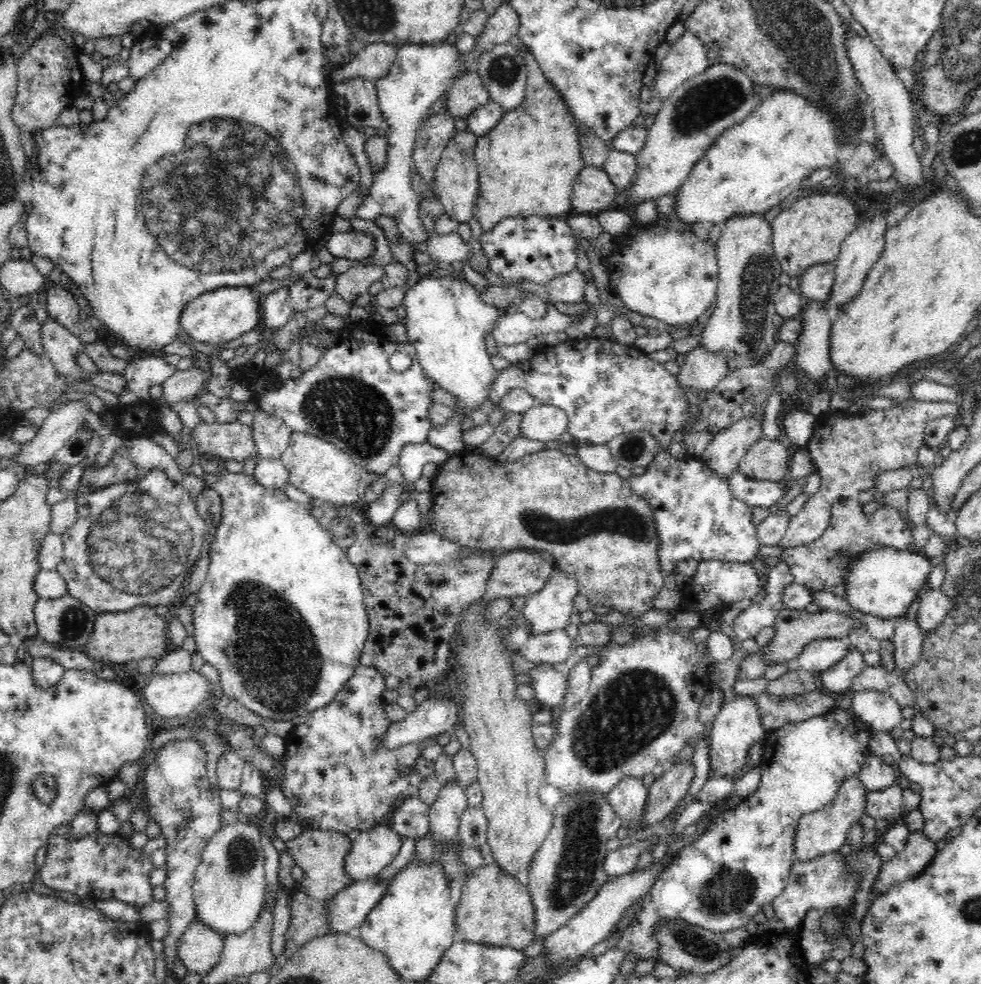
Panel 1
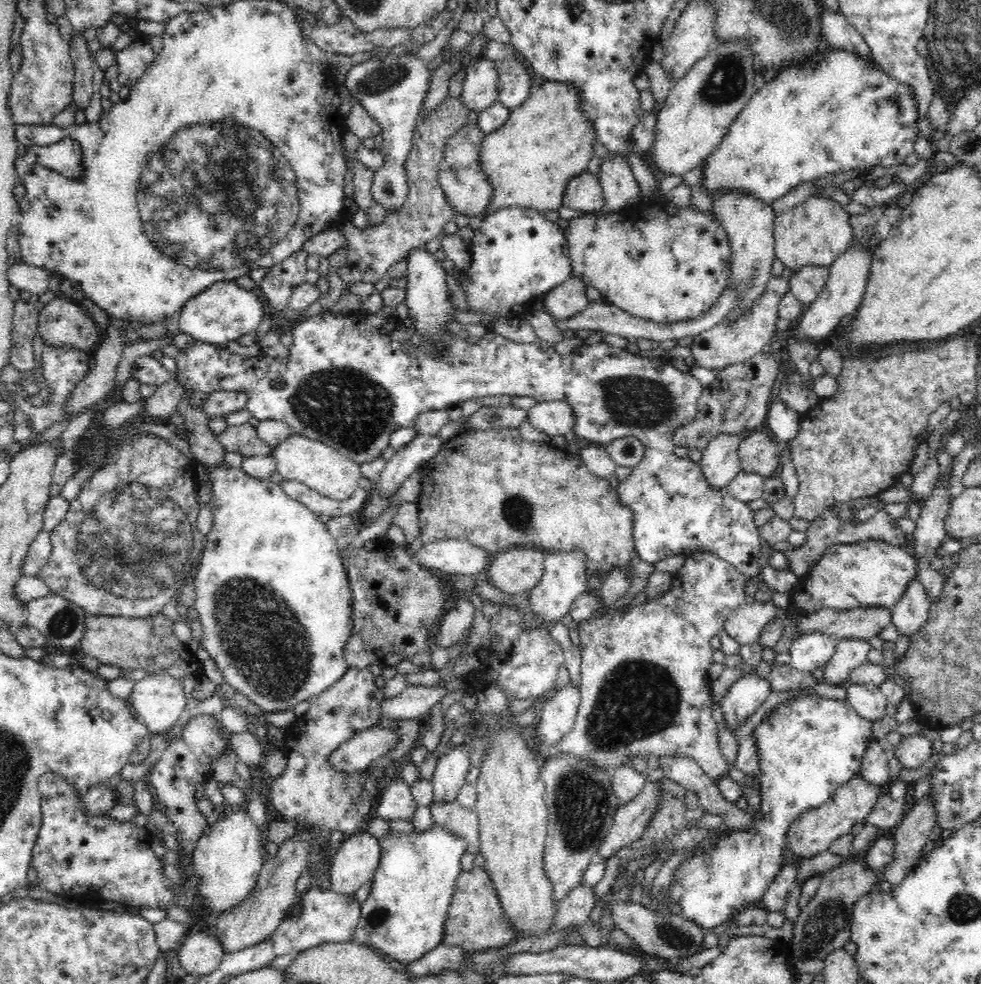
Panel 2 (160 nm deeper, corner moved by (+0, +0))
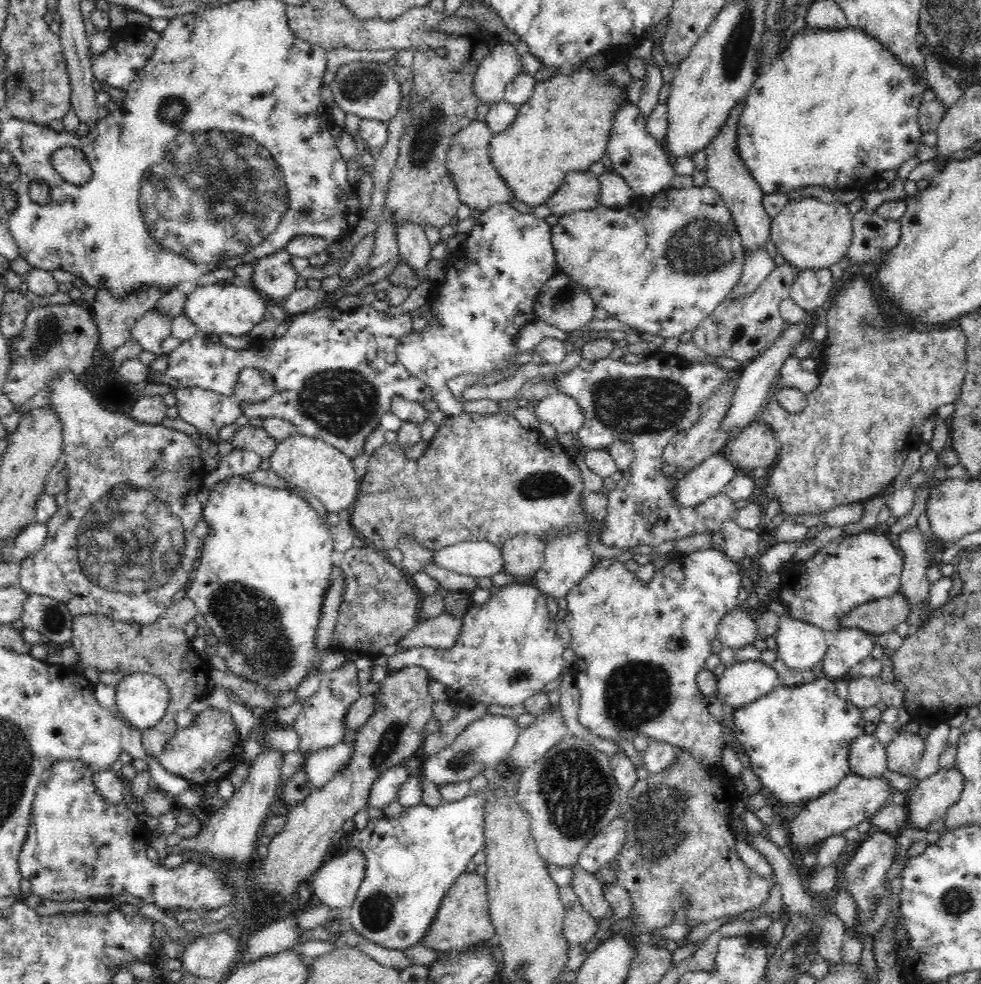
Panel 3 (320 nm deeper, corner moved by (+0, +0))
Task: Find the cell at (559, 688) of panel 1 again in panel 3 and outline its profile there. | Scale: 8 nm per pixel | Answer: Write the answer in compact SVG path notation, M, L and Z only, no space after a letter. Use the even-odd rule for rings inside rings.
M527 584L492 586L490 590L492 594L486 603L480 605L474 603L466 611L462 632L452 648L419 646L402 649L401 652L388 656L388 665L385 667L388 672L414 665L422 667L430 678L454 690L458 698L486 705L514 707L522 705L528 698L542 692L542 689L556 680L567 667L565 661L569 655L556 635L557 621L550 616L544 594L535 585Z

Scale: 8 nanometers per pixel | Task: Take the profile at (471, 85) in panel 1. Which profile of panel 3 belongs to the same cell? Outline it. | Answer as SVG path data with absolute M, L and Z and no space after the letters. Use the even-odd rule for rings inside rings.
M496 41L482 60L474 76L474 93L482 103L503 100L505 87L518 73L524 72L516 47L508 41Z

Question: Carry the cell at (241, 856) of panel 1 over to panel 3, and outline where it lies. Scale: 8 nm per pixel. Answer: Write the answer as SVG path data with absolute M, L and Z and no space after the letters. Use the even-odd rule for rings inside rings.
M259 736L263 745L263 751L255 758L248 771L246 781L235 790L234 796L222 805L218 813L214 814L206 828L203 828L196 836L182 839L178 844L184 850L209 854L211 857L236 862L239 867L249 867L252 860L252 852L260 843L262 835L261 826L267 818L270 805L274 804L277 798L276 790L280 785L280 764L282 756L279 752L264 751L264 740Z

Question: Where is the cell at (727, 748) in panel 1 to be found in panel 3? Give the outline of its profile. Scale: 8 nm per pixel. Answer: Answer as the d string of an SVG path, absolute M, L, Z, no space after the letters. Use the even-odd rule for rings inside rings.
M746 660L724 670L717 693L724 705L733 710L756 702L777 686L777 673L772 666L758 660Z

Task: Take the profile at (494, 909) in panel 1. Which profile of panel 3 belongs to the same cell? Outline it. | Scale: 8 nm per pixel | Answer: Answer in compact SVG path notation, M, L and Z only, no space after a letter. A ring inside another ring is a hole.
M464 872L444 895L432 924L423 936L422 945L446 954L447 952L460 952L460 950L472 948L474 944L488 942L495 935L495 928L489 914L485 875Z

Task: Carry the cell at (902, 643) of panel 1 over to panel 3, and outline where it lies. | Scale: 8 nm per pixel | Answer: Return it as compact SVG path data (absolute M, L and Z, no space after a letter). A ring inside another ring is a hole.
M917 527L900 533L898 546L904 552L900 591L906 595L911 608L930 597L930 585L926 579L926 572L931 566L930 557L926 551L924 536Z

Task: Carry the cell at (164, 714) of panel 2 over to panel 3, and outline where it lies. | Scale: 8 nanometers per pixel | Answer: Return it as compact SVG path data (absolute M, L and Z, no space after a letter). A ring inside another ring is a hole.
M130 673L115 686L117 714L144 732L160 722L170 706L170 692L158 676Z

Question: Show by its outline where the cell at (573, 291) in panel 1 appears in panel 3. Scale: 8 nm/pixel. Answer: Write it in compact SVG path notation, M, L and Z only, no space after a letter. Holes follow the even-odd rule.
M563 272L556 273L545 282L539 295L536 296L535 302L535 314L538 319L570 336L581 331L584 326L588 326L595 319L594 308L596 305L589 295L588 289Z

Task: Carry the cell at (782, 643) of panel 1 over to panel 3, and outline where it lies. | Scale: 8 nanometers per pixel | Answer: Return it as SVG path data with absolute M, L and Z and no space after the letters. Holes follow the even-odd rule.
M902 591L870 601L842 616L841 628L860 628L871 635L891 633L910 614L910 603Z

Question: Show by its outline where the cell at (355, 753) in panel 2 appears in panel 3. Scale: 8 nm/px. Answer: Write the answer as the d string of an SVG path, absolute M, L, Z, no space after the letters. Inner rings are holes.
M340 742L329 748L322 748L319 752L311 754L306 760L306 784L309 790L322 788L332 777L351 759L354 753L354 742L344 744Z

